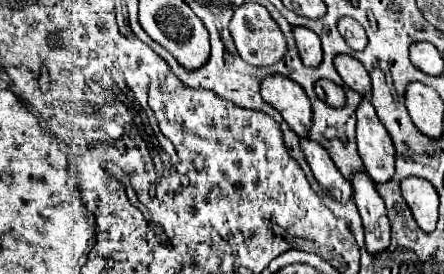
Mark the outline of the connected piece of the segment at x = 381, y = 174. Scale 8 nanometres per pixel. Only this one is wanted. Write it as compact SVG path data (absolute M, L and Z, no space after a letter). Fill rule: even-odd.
M366 98L356 108L356 118L358 118L356 142L358 142L358 152L360 152L360 158L364 162L364 168L376 184L388 182L394 176L394 144L392 144L392 138L386 132L386 128L382 126L382 122L378 120L378 114L376 114L374 106Z

